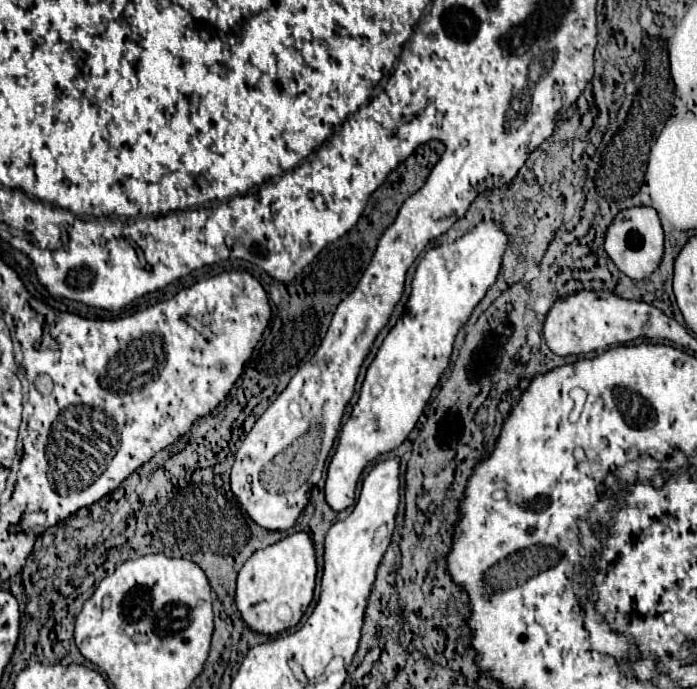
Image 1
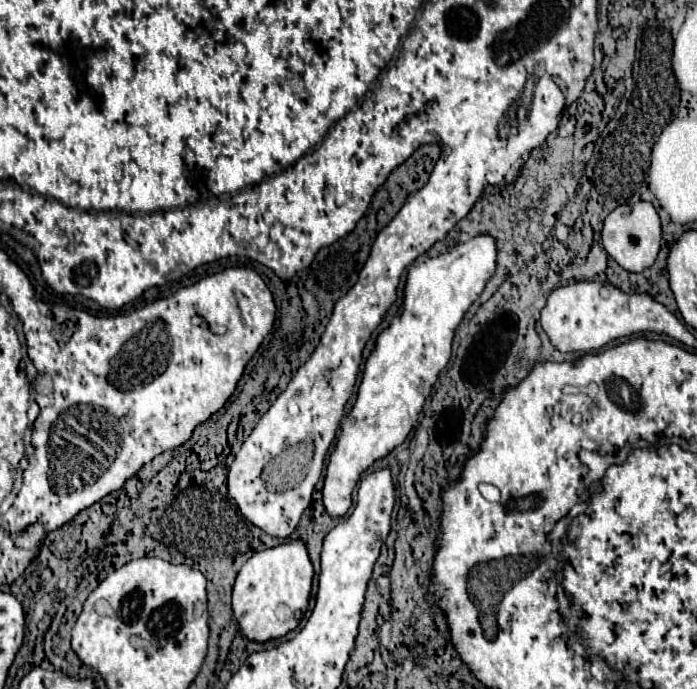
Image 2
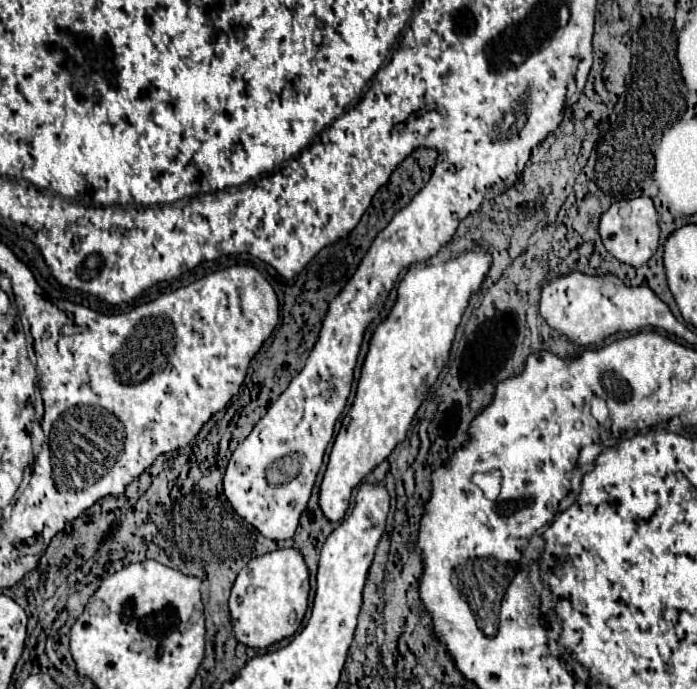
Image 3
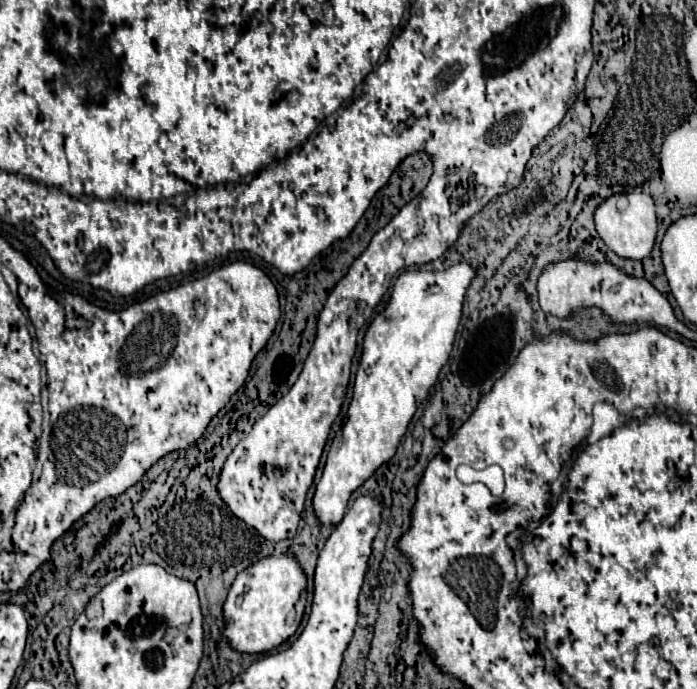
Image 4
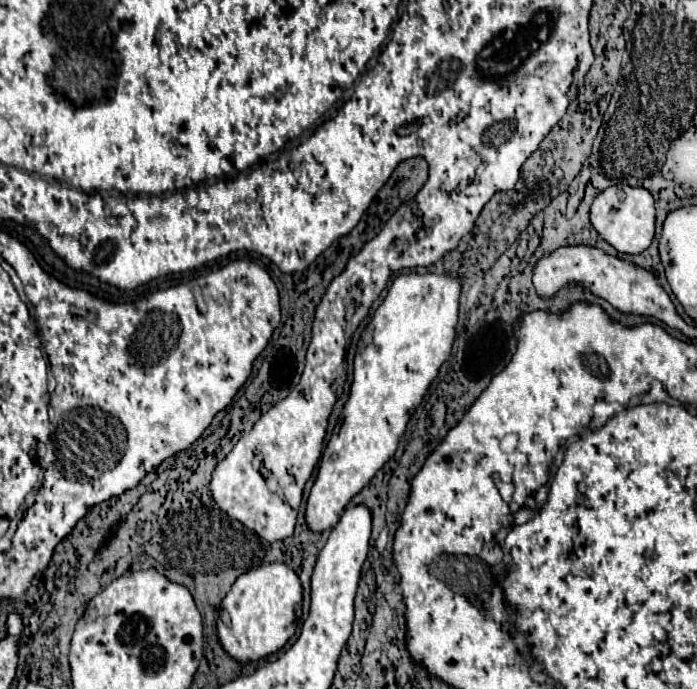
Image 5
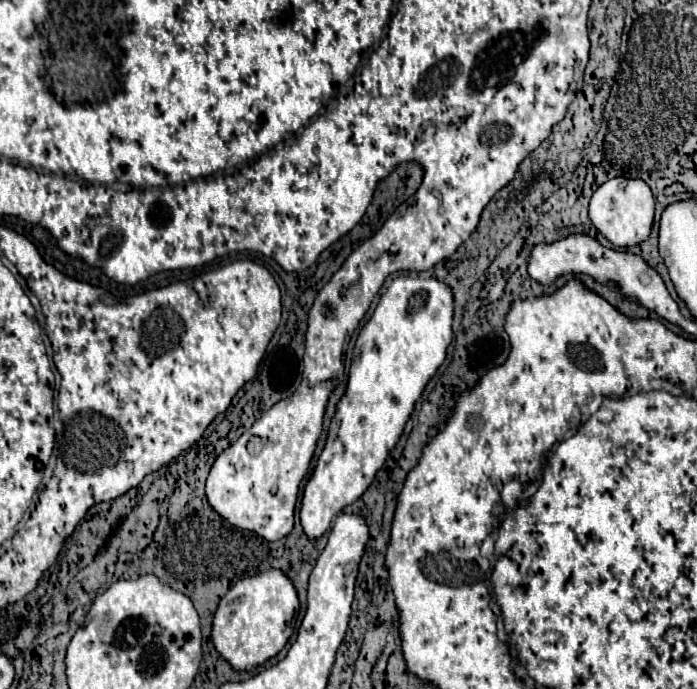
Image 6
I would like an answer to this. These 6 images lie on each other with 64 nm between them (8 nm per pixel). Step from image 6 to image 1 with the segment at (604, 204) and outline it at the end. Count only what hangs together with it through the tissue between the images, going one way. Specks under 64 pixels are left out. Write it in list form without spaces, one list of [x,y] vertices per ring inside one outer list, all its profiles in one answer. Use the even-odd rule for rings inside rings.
[[[634,206],[634,208],[620,210],[606,230],[604,250],[618,266],[618,270],[622,270],[626,276],[634,280],[642,280],[650,276],[658,268],[664,252],[664,232],[660,226],[658,212],[650,206]]]

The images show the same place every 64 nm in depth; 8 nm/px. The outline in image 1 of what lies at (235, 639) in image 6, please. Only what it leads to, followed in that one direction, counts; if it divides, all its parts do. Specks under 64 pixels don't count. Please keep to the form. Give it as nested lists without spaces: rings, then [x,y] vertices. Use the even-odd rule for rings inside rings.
[[[296,532],[280,542],[254,552],[238,572],[236,608],[248,628],[276,636],[300,622],[314,596],[316,556],[306,532]]]

